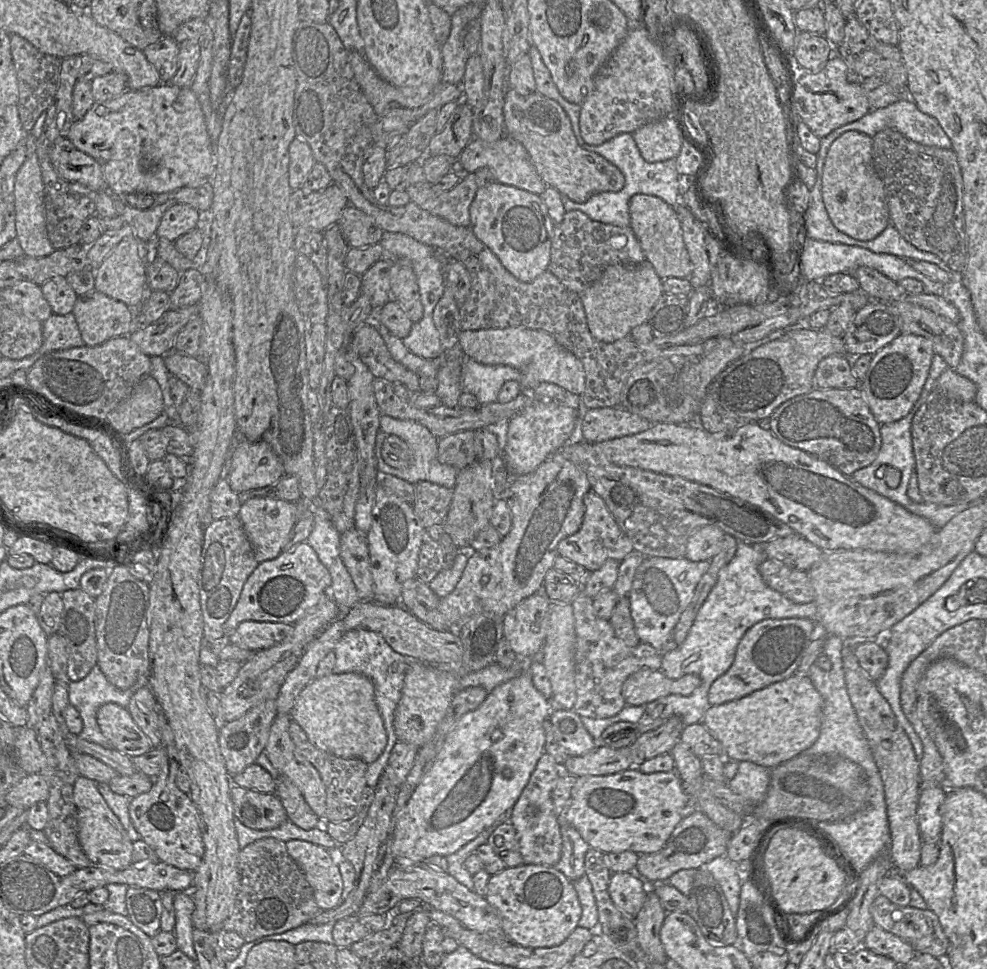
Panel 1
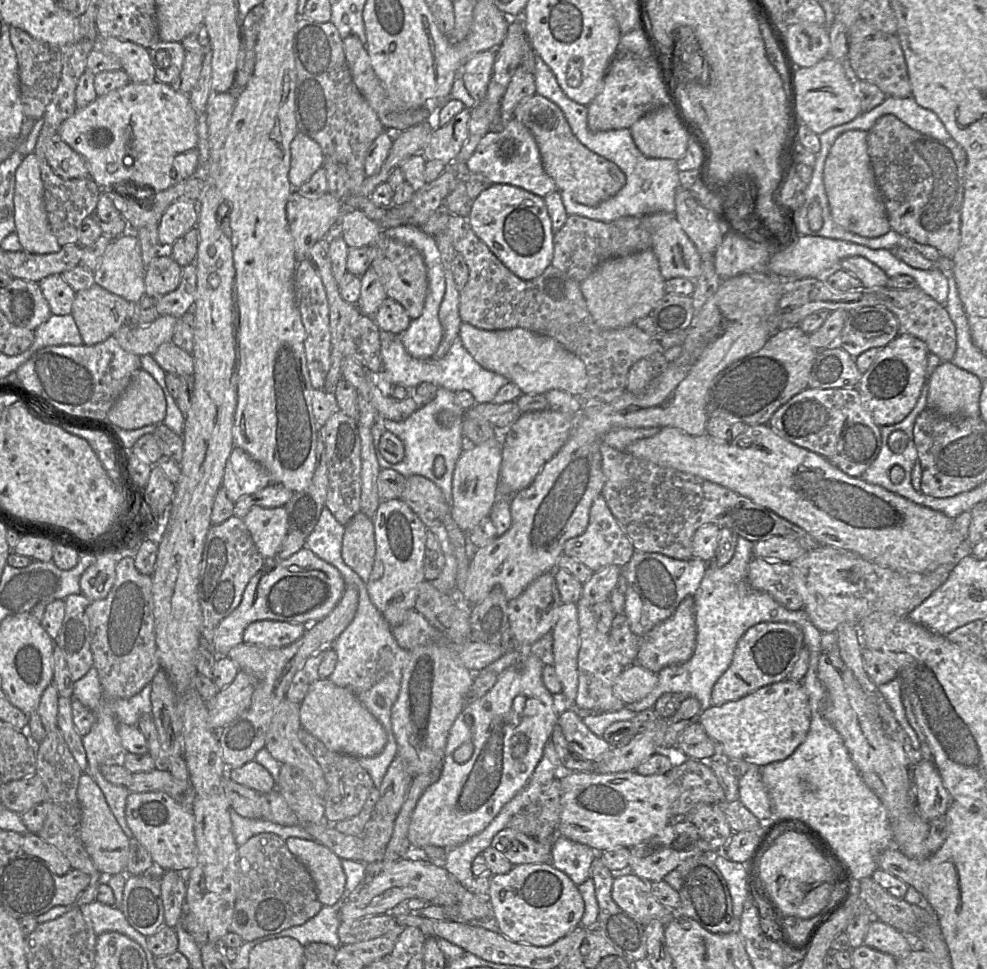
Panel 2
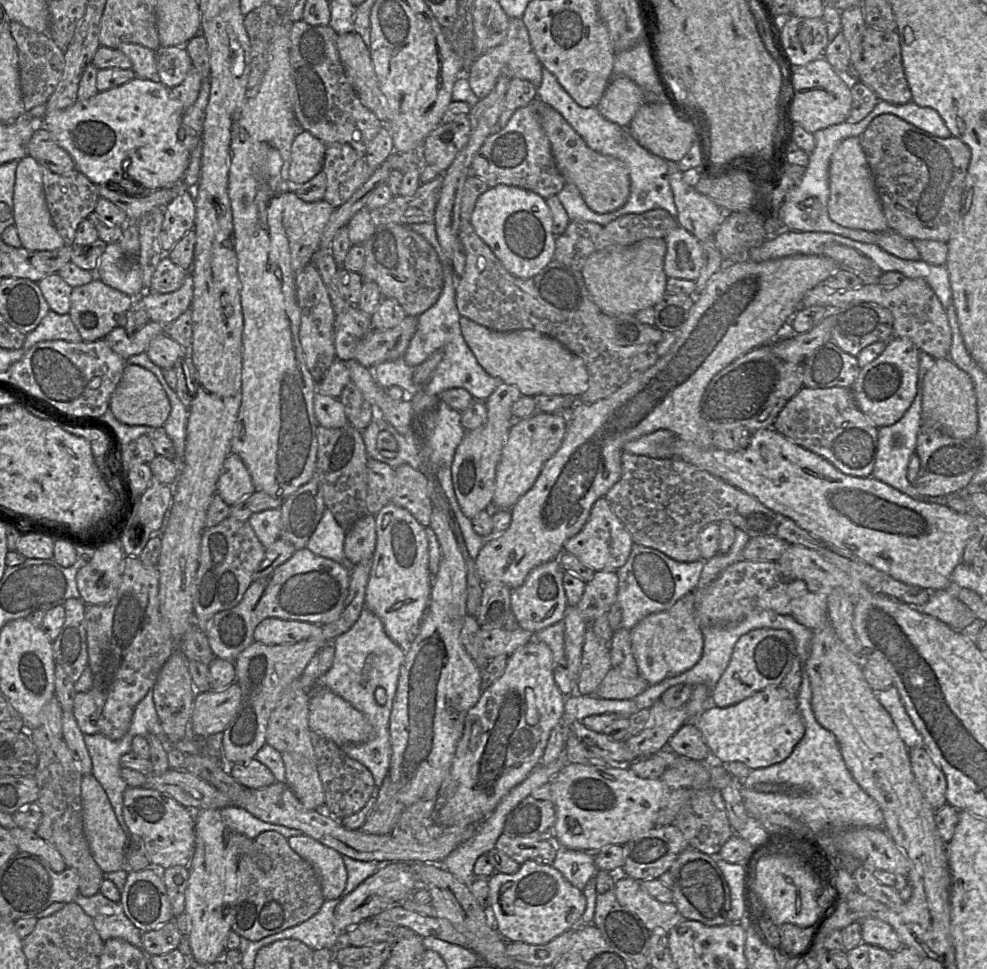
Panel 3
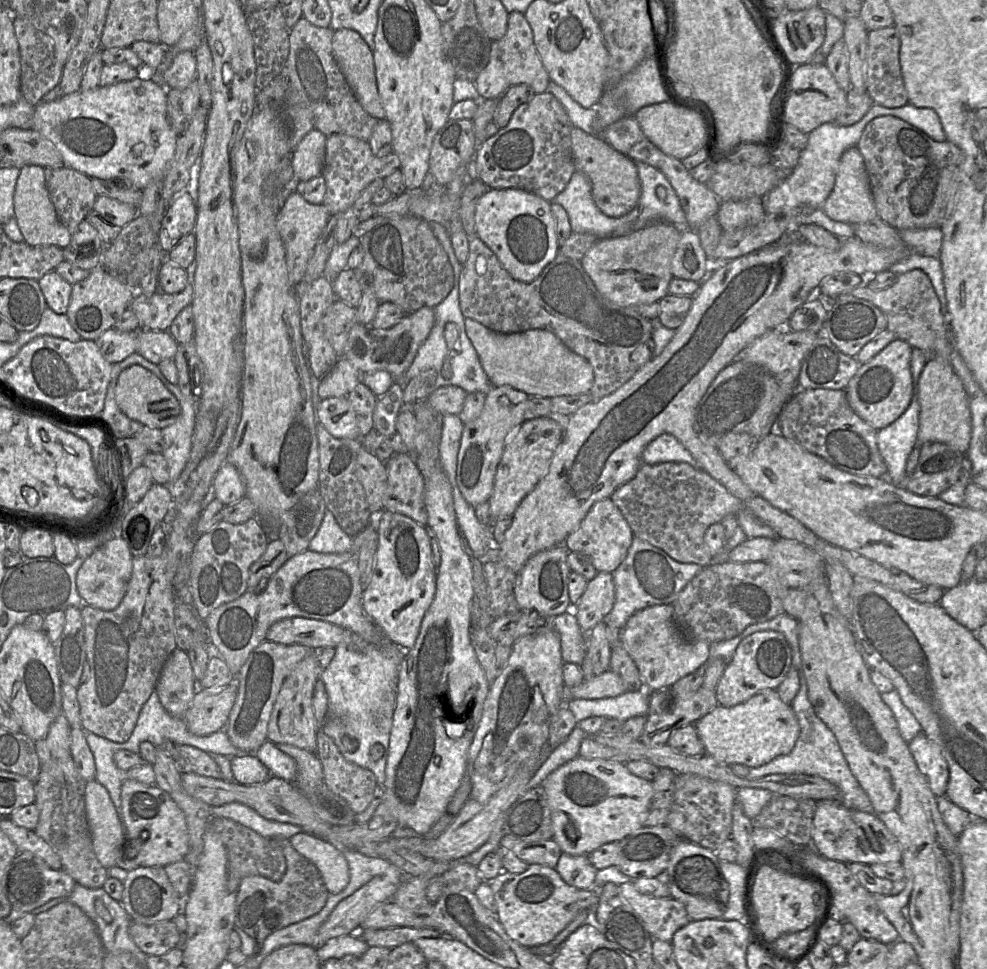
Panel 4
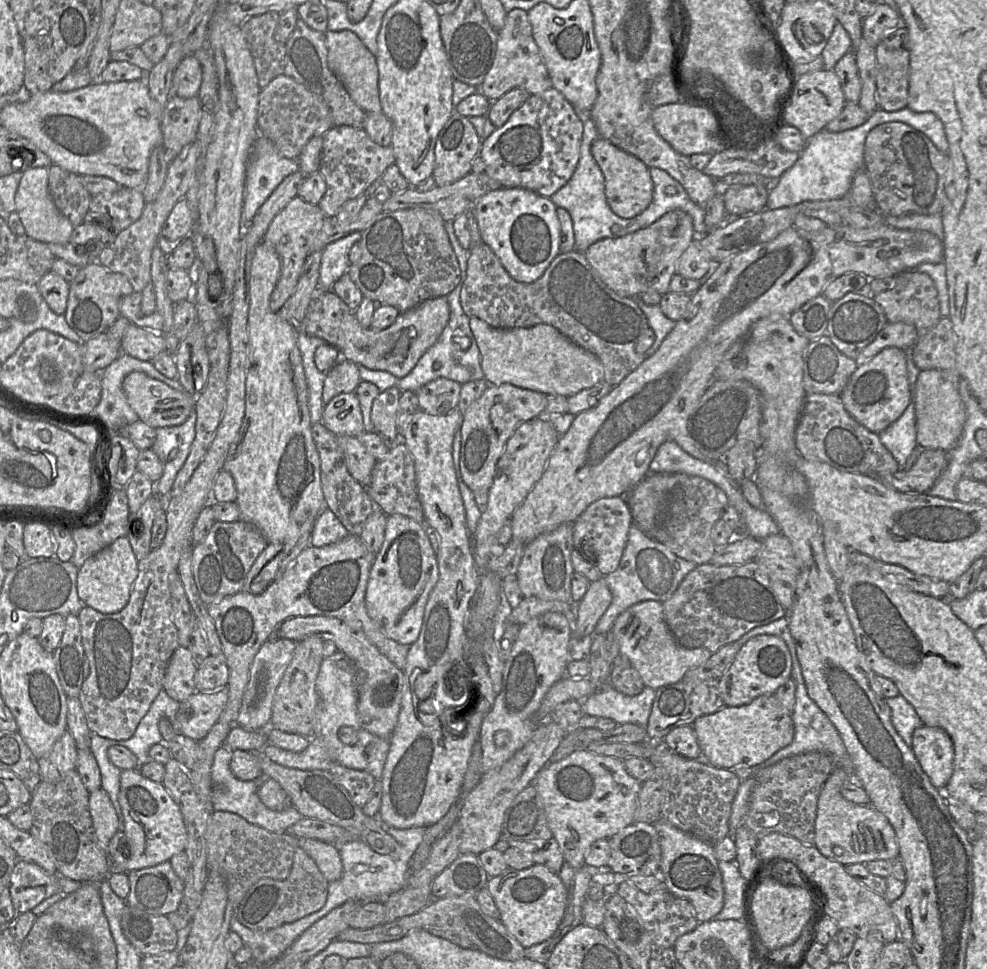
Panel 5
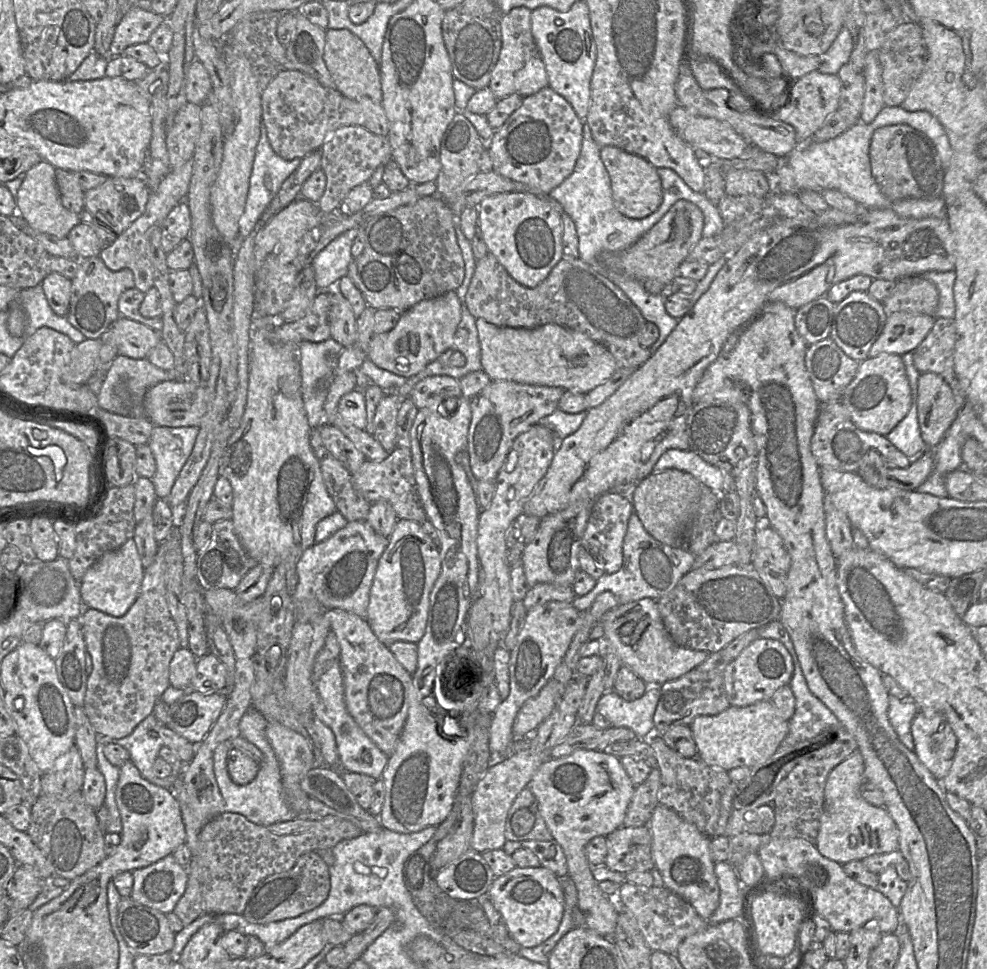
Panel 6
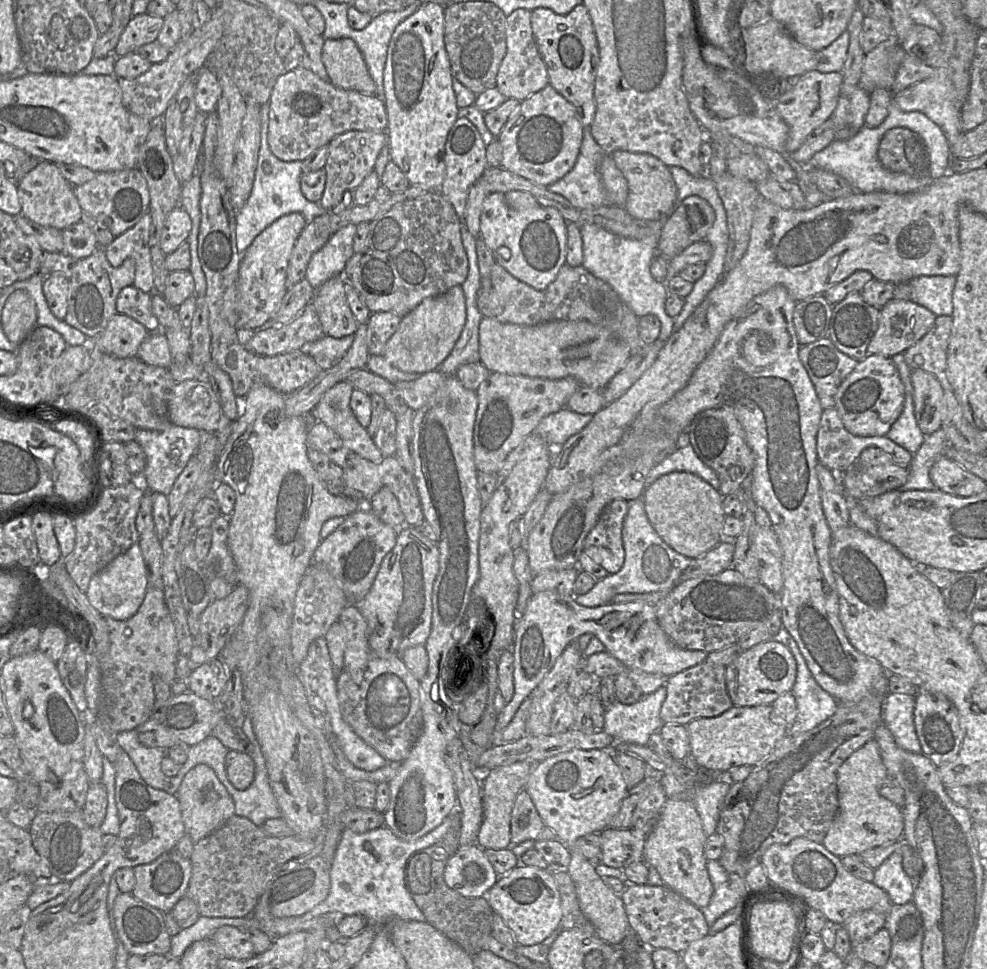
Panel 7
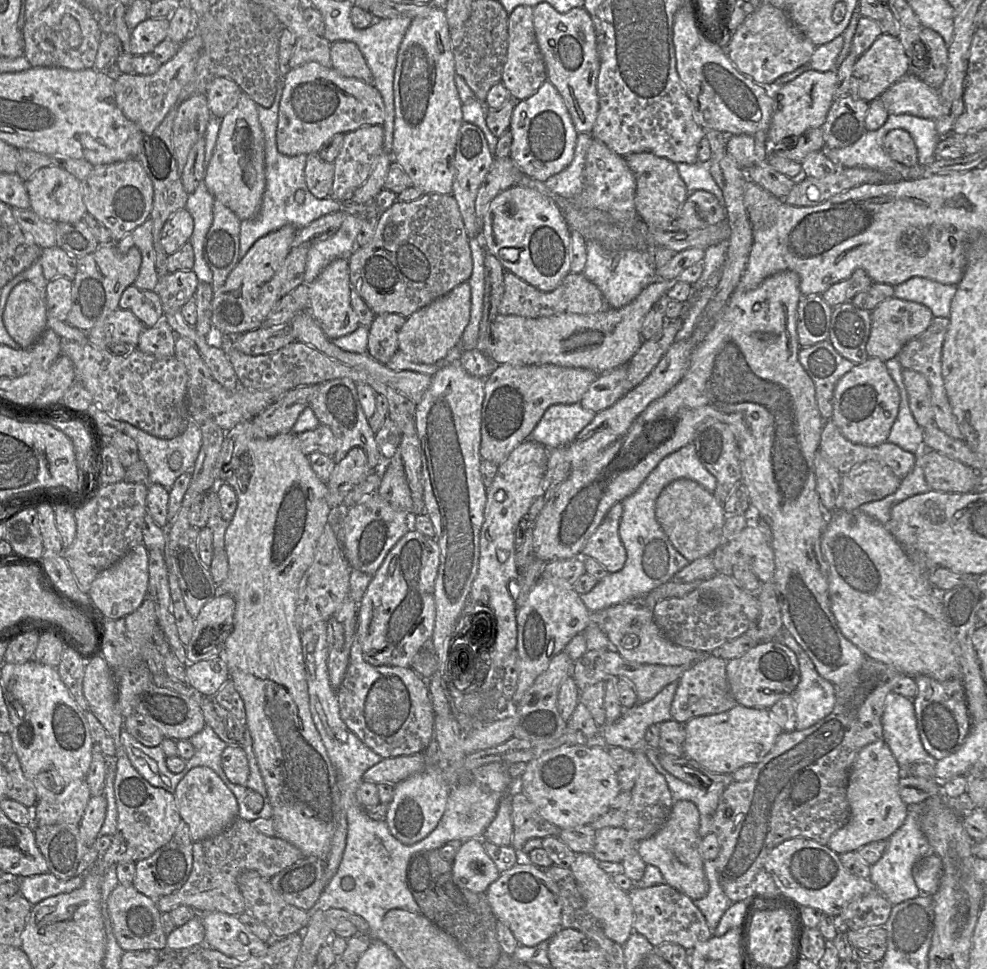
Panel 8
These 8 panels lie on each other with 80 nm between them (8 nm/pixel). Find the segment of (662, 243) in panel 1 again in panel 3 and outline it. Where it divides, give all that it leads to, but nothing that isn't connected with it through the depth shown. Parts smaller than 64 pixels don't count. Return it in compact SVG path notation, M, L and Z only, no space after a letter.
M681 226L670 231L664 239L667 245L664 260L667 277L695 282L702 267L702 243Z

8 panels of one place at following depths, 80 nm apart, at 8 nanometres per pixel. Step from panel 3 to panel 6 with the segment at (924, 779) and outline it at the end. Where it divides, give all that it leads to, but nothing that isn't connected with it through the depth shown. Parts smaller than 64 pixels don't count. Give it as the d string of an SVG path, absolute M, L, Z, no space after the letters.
M919 711L913 719L911 732L914 753L938 780L949 773L957 748L957 737L946 718L934 711Z

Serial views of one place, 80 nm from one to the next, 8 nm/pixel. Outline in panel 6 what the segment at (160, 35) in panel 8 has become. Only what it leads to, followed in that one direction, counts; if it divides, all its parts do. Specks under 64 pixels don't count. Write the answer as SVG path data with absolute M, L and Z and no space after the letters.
M132 5L115 28L109 56L119 56L129 46L147 43L153 32L165 21L165 17L152 10Z

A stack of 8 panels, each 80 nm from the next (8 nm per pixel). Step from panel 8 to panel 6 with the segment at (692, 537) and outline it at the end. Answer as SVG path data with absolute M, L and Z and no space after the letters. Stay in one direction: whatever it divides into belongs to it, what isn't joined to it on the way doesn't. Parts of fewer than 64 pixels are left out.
M666 469L660 473L651 473L639 481L630 500L633 512L653 538L668 546L682 547L685 545L685 531L694 514L707 514L719 509L720 494L713 492L688 472Z

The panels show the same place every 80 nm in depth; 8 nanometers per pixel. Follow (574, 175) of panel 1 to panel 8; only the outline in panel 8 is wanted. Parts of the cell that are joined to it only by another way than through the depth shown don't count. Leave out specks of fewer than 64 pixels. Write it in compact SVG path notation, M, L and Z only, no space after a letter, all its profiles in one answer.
M634 153L624 157L636 180L635 207L639 218L652 228L664 228L675 222L689 196L677 165L652 153Z

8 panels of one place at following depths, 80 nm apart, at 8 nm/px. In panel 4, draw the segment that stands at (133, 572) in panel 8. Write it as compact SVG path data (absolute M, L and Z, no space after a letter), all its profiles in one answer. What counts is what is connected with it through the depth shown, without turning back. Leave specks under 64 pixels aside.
M121 537L97 548L87 557L76 574L76 588L83 602L105 611L115 609L122 601L132 572L131 552Z

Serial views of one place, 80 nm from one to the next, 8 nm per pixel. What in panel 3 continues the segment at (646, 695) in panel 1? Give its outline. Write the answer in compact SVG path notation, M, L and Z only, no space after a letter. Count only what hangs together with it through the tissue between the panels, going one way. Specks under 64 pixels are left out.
M611 669L595 690L594 695L602 699L634 699L649 683L641 676L629 678L617 669Z

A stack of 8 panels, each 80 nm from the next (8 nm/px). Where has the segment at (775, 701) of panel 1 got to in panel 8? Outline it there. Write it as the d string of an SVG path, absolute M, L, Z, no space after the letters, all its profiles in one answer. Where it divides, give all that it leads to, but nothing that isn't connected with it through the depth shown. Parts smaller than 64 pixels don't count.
M739 704L723 713L692 718L684 728L684 755L714 773L727 775L741 767L759 764L783 732L769 710Z

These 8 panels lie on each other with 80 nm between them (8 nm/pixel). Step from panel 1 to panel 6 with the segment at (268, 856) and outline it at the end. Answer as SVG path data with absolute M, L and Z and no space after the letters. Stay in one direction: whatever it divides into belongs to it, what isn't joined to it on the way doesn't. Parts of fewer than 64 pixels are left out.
M317 852L305 853L290 870L263 879L253 890L242 915L253 924L295 918L320 906L329 890L330 868Z

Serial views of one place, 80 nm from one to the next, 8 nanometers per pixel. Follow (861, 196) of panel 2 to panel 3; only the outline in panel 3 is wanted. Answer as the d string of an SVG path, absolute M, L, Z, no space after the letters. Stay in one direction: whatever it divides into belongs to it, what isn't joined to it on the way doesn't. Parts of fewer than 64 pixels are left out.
M859 137L843 140L831 155L828 214L832 221L851 229L874 233L889 229Z

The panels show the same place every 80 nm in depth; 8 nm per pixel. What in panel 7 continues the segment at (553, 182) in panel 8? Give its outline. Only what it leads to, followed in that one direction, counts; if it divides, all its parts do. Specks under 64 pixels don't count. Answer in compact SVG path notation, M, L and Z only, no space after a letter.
M584 127L576 164L563 178L548 186L548 190L563 196L578 209L595 209L606 205L599 171L605 154L595 141L590 127Z

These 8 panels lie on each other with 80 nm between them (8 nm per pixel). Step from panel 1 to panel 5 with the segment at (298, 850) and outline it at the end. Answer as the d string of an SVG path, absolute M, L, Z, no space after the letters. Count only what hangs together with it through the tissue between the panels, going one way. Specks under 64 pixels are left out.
M299 839L299 847L314 860L328 882L333 882L341 878L343 865L337 847L317 839Z

